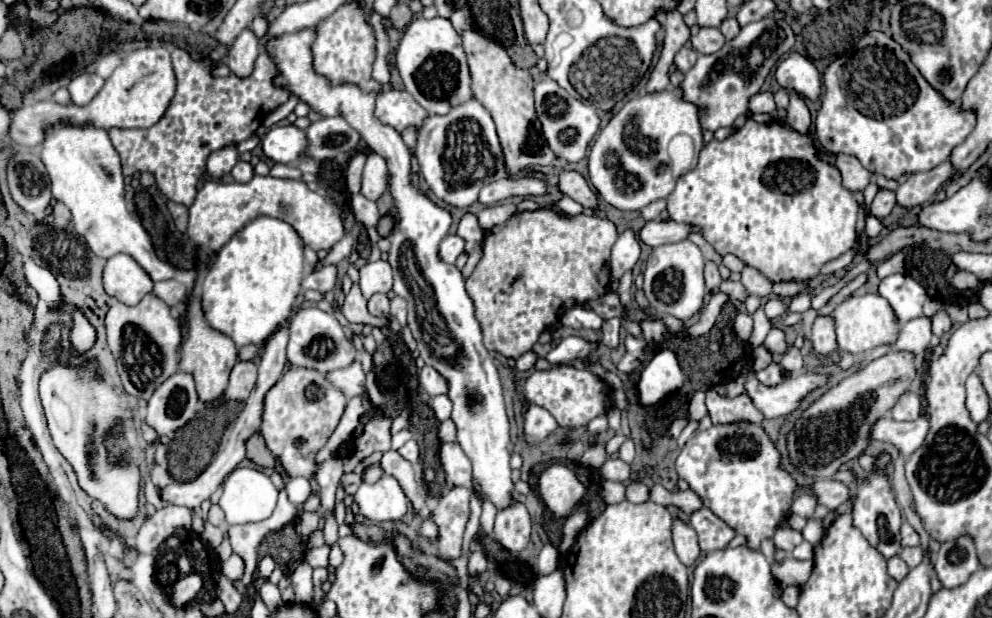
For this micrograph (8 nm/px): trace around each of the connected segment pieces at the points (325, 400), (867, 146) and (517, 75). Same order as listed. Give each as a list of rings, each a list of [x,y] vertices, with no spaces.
[[[290,368],[276,382],[276,388],[268,392],[264,398],[262,436],[288,476],[310,478],[318,470],[314,456],[338,426],[346,402],[348,398],[334,388],[324,374],[308,368]]]
[[[866,32],[852,52],[836,58],[822,74],[824,96],[822,108],[816,116],[818,142],[834,154],[852,154],[864,168],[874,174],[898,178],[900,174],[916,174],[932,170],[950,158],[952,150],[960,146],[976,126],[976,112],[964,110],[958,102],[946,100],[928,80],[920,74],[910,54],[886,32]]]
[[[466,26],[466,30],[462,32],[462,40],[464,40],[464,52],[468,58],[468,66],[470,66],[474,98],[480,100],[480,104],[484,104],[484,108],[492,114],[496,122],[496,130],[500,136],[500,144],[502,144],[510,174],[522,172],[524,168],[534,170],[538,166],[552,164],[554,152],[548,148],[548,154],[546,154],[548,144],[542,136],[542,128],[534,112],[534,94],[532,94],[530,72],[524,68],[518,68],[500,44],[488,40],[472,26]]]

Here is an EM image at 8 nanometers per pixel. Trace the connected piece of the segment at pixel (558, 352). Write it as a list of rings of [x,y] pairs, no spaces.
[[[570,336],[570,338],[564,338],[556,348],[552,348],[552,352],[546,358],[552,364],[566,364],[566,362],[570,362],[574,358],[584,360],[598,348],[598,344],[600,342],[588,342],[584,338]]]

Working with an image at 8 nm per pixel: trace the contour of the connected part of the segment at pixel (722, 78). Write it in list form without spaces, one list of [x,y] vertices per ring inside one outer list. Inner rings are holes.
[[[766,16],[758,22],[746,24],[740,34],[726,42],[718,52],[710,56],[700,56],[692,70],[686,72],[682,86],[684,100],[692,100],[692,104],[700,104],[706,108],[700,122],[704,130],[718,130],[722,126],[732,126],[734,120],[748,110],[748,98],[760,90],[770,68],[790,52],[794,46],[794,32],[786,20],[776,20],[774,16]]]

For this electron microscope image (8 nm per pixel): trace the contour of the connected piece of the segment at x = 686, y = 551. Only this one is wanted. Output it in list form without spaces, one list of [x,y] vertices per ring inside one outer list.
[[[680,518],[672,520],[672,540],[674,540],[674,548],[678,558],[690,566],[696,562],[696,558],[700,556],[700,546],[698,546],[698,536],[694,532],[694,528],[686,522],[682,522]]]

